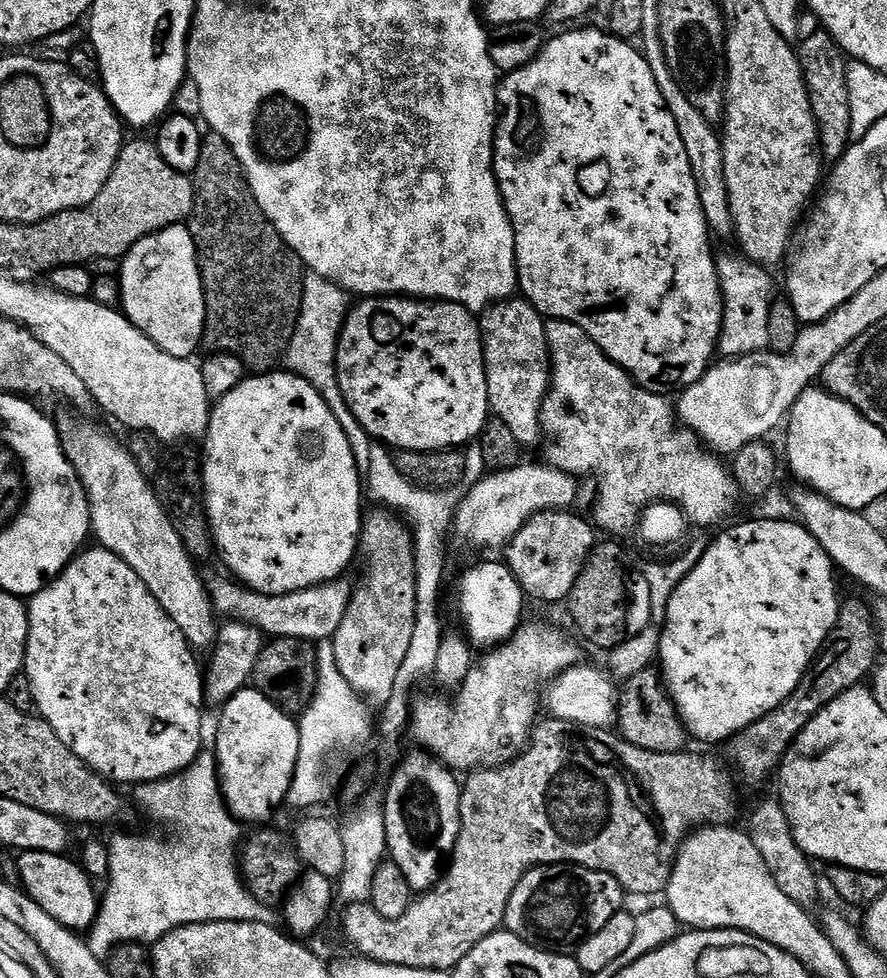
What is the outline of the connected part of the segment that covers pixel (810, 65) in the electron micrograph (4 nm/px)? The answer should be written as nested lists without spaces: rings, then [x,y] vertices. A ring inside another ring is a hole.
[[[817,30],[806,36],[803,37],[804,45],[799,45],[798,55],[810,94],[810,106],[814,110],[814,118],[820,131],[820,150],[825,161],[839,162],[850,146],[850,137],[853,135],[850,130],[849,61],[828,32]]]

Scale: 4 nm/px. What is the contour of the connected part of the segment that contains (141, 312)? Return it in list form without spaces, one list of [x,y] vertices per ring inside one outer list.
[[[172,224],[161,232],[149,232],[123,257],[120,268],[120,296],[124,299],[122,311],[135,328],[153,340],[166,354],[187,360],[195,357],[196,347],[201,347],[206,322],[204,279],[200,273],[200,259],[194,238],[184,224]]]

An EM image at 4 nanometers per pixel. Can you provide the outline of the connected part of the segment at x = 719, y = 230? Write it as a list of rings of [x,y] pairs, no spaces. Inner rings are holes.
[[[662,56],[649,57],[648,65],[651,72],[662,90],[663,100],[667,104],[675,125],[678,126],[678,134],[686,146],[686,154],[690,160],[691,173],[694,174],[695,186],[698,188],[699,201],[702,202],[703,213],[706,214],[709,229],[719,238],[729,238],[735,233],[733,226],[733,214],[729,208],[729,192],[726,190],[724,147],[721,137],[713,130],[715,128],[711,121],[690,102],[687,91],[674,75],[668,65],[668,61]],[[719,235],[719,236],[718,236]]]

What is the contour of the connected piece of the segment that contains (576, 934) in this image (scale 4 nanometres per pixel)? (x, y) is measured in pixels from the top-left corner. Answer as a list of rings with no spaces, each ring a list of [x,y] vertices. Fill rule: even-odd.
[[[540,864],[537,868],[530,869],[520,879],[518,886],[514,886],[510,894],[510,902],[506,906],[503,927],[538,948],[579,949],[580,945],[601,926],[599,919],[592,920],[591,906],[580,897],[587,892],[592,896],[598,895],[600,888],[596,883],[599,880],[602,880],[601,873],[591,872],[589,868],[573,867],[564,871],[559,864]],[[584,884],[592,885],[587,888]]]

